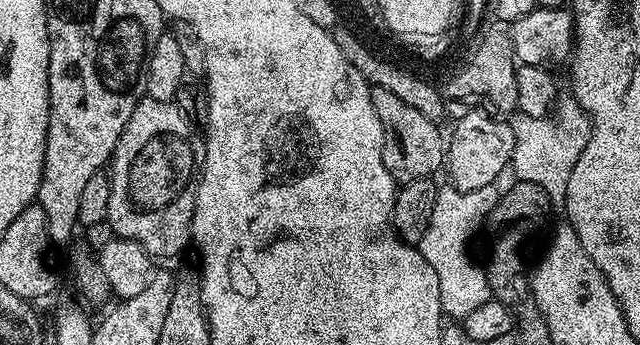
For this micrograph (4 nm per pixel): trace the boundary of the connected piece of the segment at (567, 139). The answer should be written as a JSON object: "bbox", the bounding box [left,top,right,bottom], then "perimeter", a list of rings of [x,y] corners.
{"bbox":[511,97,589,209],"perimeter":[[[572,97],[562,98],[556,104],[555,116],[544,117],[518,114],[511,126],[515,133],[515,149],[511,171],[523,183],[534,183],[547,193],[550,204],[561,209],[567,197],[567,180],[571,177],[571,169],[575,169],[575,161],[579,161],[579,153],[589,140],[589,115]]]}

